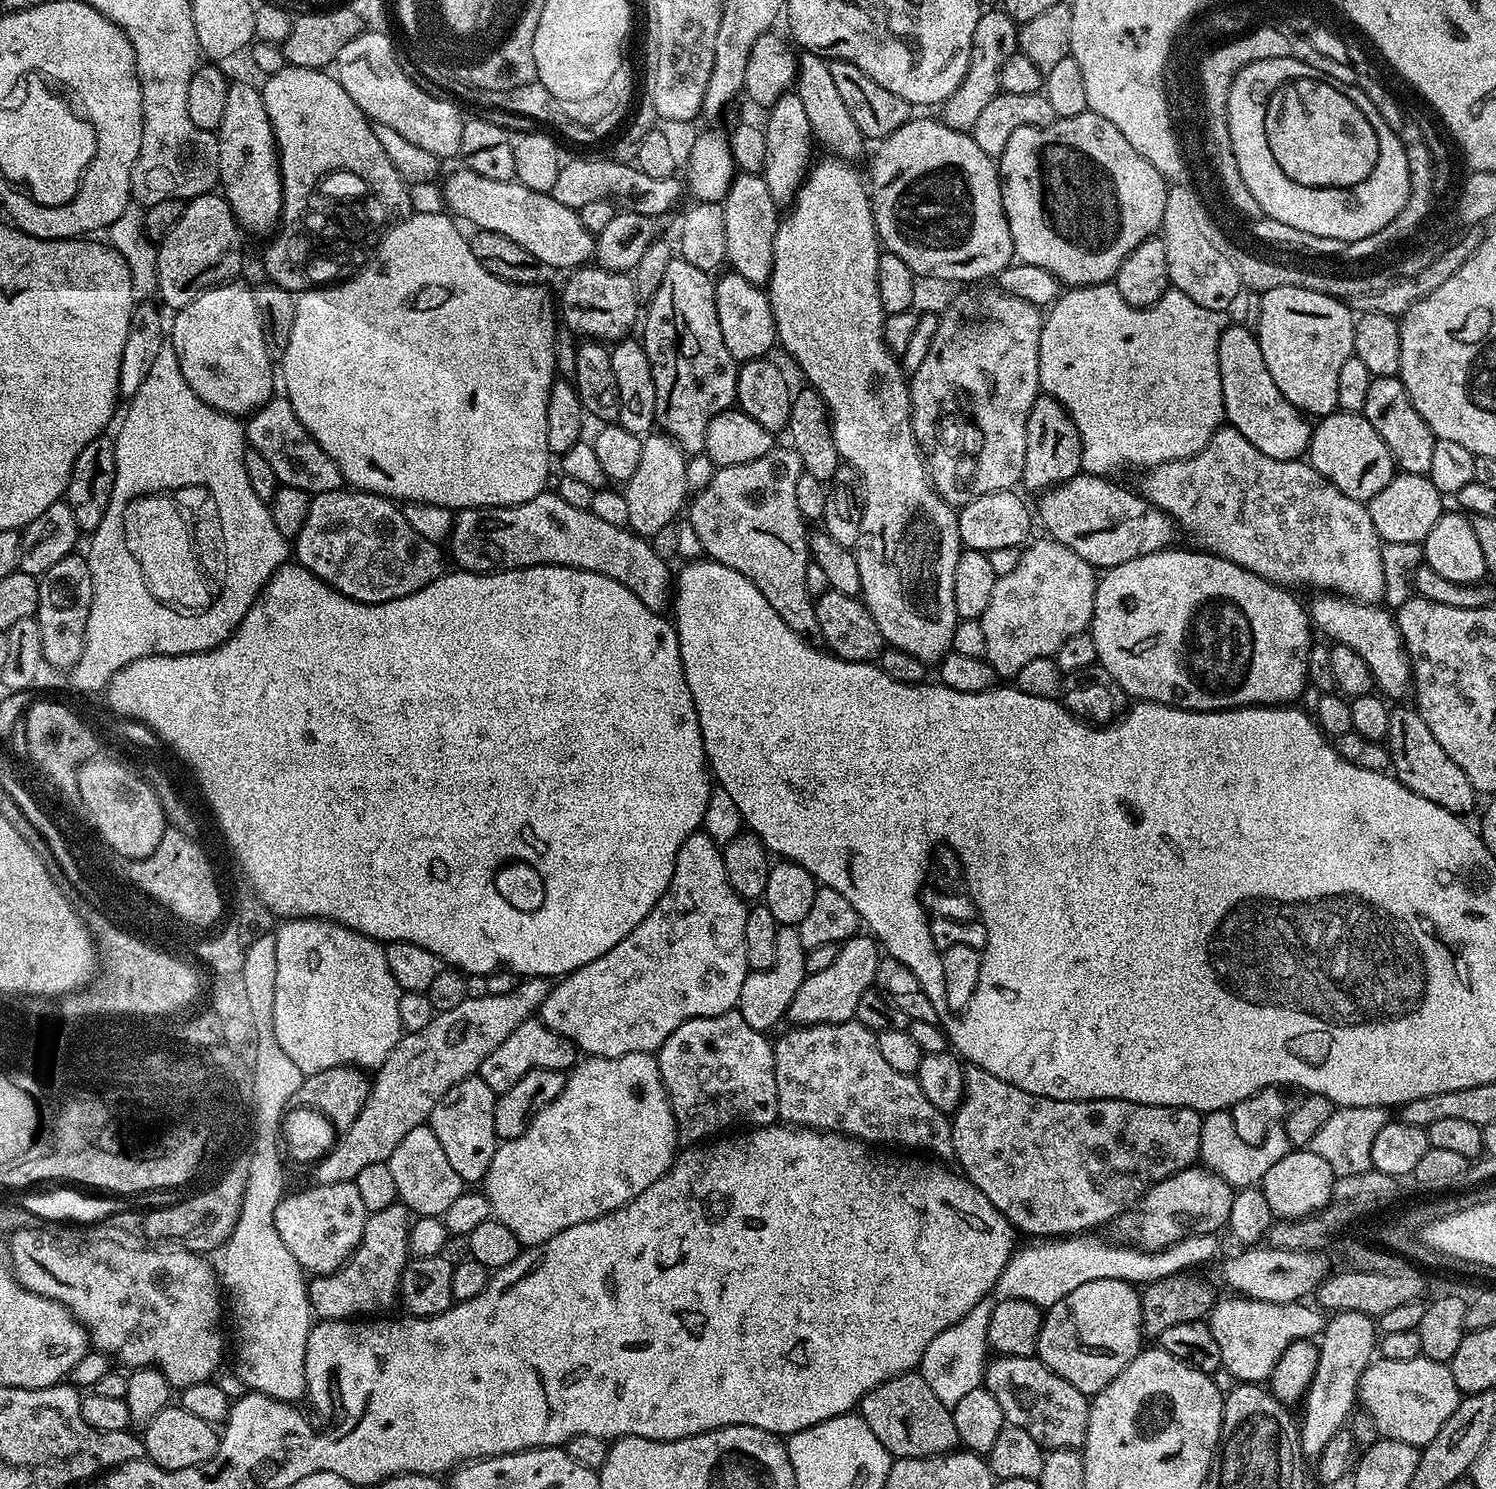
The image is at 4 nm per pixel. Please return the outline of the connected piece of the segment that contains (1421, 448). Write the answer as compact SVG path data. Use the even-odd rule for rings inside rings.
M1399 375L1377 376L1372 379L1362 414L1370 422L1370 426L1374 426L1378 434L1382 434L1382 442L1386 442L1400 472L1419 476L1427 474L1434 455L1436 435L1430 430L1430 426L1426 426L1422 414L1414 410L1414 402L1410 402L1410 394L1406 394L1406 386Z

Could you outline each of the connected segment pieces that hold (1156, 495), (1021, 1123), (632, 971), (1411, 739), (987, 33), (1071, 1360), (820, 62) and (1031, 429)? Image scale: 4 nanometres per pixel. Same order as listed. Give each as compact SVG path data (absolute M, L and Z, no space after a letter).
M1221 426L1210 438L1210 442L1206 442L1206 446L1202 450L1198 450L1198 454L1194 454L1190 458L1159 464L1147 469L1143 476L1144 481L1141 482L1140 488L1138 487L1139 495L1144 496L1154 506L1158 506L1158 510L1162 510L1172 517L1178 525L1179 531L1183 535L1185 532L1196 543L1193 545L1197 549L1211 552L1213 556L1221 556L1223 560L1234 562L1262 578L1266 578L1271 584L1281 586L1305 584L1308 588L1316 588L1312 590L1323 590L1328 594L1347 596L1349 600L1357 600L1359 604L1375 604L1383 601L1386 575L1383 573L1382 550L1380 548L1382 541L1378 530L1374 530L1374 522L1370 522L1367 503L1354 498L1346 498L1346 494L1342 494L1342 490L1338 490L1338 486L1334 486L1329 480L1322 478L1322 474L1318 474L1318 470L1314 470L1312 465L1303 459L1275 460L1269 458L1267 454L1262 454L1262 450L1250 446L1250 442L1246 442L1246 438L1242 438L1242 434L1238 434L1236 428Z
M971 1066L964 1069L964 1097L960 1105L956 1107L951 1122L952 1156L960 1163L959 1171L967 1176L970 1183L978 1186L978 1190L982 1190L986 1198L990 1198L993 1206L1012 1223L1013 1228L1021 1233L1029 1232L1032 1235L1029 1237L1032 1238L1068 1238L1073 1234L1084 1234L1089 1230L1096 1230L1092 1228L1106 1223L1107 1220L1115 1221L1123 1216L1158 1182L1162 1182L1168 1176L1173 1176L1183 1168L1193 1167L1200 1160L1202 1116L1192 1108L1154 1106L1129 1100L1055 1100L1038 1094L1030 1094L1026 1090L1018 1090L1018 1086L1010 1086L1010 1082L1002 1082L1002 1078L994 1078L994 1074L986 1074L986 1070Z
M702 830L690 834L690 838L686 838L686 842L682 842L682 850L678 850L670 886L666 890L666 894L662 894L662 898L658 898L654 910L650 910L650 914L646 914L646 918L642 918L642 922L638 922L638 926L634 926L634 930L630 934L626 934L626 938L622 938L622 942L618 942L618 946L614 946L614 950L606 950L606 954L602 954L602 958L557 979L548 989L548 997L542 1002L538 1019L550 1030L562 1034L562 1038L566 1038L576 1049L588 1056L618 1058L622 1054L634 1054L635 1052L655 1053L664 1045L666 1038L670 1038L670 1034L674 1034L674 1030L678 1030L678 1026L682 1026L682 1022L686 1022L690 1018L710 1018L718 1014L726 1014L739 1005L742 982L746 982L750 971L746 958L746 914L748 909L749 905L736 893L734 886L730 886L730 878L726 878L726 866L721 845L713 842Z
M1415 707L1392 708L1390 714L1390 728L1386 737L1388 753L1392 759L1391 775L1397 782L1414 790L1422 798L1442 806L1442 810L1450 810L1455 816L1467 817L1468 811L1476 804L1478 793L1476 787L1466 778L1462 766L1442 750L1442 745L1436 741L1434 734L1430 734L1430 726L1422 722L1419 712Z
M997 10L997 12L981 11L978 26L974 26L970 66L966 70L966 78L962 78L958 90L954 90L954 94L950 94L950 98L944 100L938 112L939 119L954 130L971 133L972 128L978 122L978 117L982 114L982 109L1002 91L1000 71L1004 69L1007 60L1017 51L1017 21L1012 20L1010 14L1003 10Z
M1102 1278L1098 1282L1085 1282L1078 1290L1070 1290L1062 1302L1054 1302L1044 1313L1044 1321L1038 1334L1035 1355L1054 1374L1066 1378L1074 1386L1091 1398L1101 1392L1130 1362L1142 1351L1145 1343L1144 1319L1142 1318L1141 1293L1137 1285L1128 1284L1125 1280Z
M801 51L798 56L794 91L798 94L798 98L802 98L802 107L810 117L813 137L819 143L821 140L832 151L829 153L839 154L849 162L856 162L864 152L866 137L858 130L858 122L850 118L850 110L846 110L846 102L842 102L842 94L838 94L836 83L830 74L828 60L816 52Z
M1047 394L1038 396L1026 426L1023 487L1044 492L1081 473L1081 436L1062 405Z

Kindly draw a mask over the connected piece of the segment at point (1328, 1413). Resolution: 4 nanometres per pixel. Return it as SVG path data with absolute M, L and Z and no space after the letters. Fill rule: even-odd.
M1357 1312L1329 1315L1318 1347L1317 1369L1302 1399L1304 1413L1298 1416L1300 1448L1308 1458L1318 1458L1326 1450L1326 1442L1342 1431L1357 1407L1360 1379L1378 1352L1377 1321Z

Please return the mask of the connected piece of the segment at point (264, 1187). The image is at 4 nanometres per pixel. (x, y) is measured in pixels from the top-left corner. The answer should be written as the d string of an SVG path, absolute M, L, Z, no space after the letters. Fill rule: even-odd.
M275 933L260 936L245 947L240 967L240 985L249 1001L258 1057L256 1074L251 1078L250 1095L252 1094L252 1157L246 1161L248 1177L244 1183L244 1197L238 1214L238 1222L227 1238L219 1253L218 1279L226 1293L226 1304L232 1307L232 1324L236 1327L236 1368L235 1375L240 1377L245 1389L261 1392L270 1398L278 1398L289 1402L300 1402L305 1399L306 1386L306 1338L314 1323L312 1303L308 1301L308 1280L303 1268L286 1250L286 1242L278 1234L278 1226L274 1226L274 1210L286 1195L284 1188L284 1164L276 1153L276 1144L281 1143L281 1124L290 1098L297 1093L298 1086L305 1080L304 1073L290 1062L286 1050L278 1046L278 1038L274 1031L274 986L277 985L277 938Z

